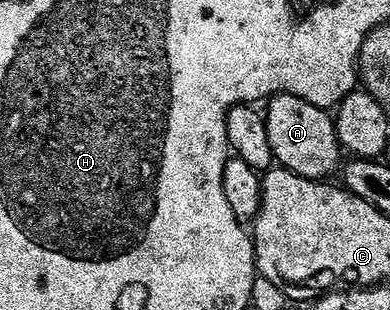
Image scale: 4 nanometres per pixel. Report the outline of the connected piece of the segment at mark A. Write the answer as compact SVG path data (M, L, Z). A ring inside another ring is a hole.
M276 94L267 101L266 107L268 144L279 167L307 180L319 181L331 177L328 175L341 167L340 136L335 122L324 113L327 111L321 105L306 102L302 96Z

